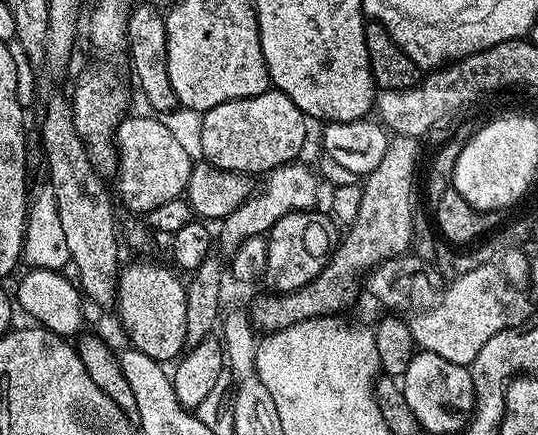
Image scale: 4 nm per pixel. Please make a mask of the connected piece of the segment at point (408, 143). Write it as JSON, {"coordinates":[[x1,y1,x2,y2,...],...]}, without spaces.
{"coordinates":[[394,137,379,168,364,175,359,200,359,216,348,223,345,239,332,251,319,276,301,290,280,295,265,292,248,307,249,318,261,332,282,330,313,318,333,316,336,310,345,310,359,294,359,279,383,260,406,253,413,244,413,173,417,170,416,138]]}

